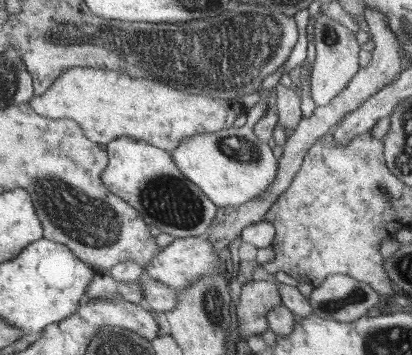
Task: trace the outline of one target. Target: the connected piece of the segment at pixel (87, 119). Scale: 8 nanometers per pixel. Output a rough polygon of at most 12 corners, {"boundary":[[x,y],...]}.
{"boundary":[[108,67],[65,70],[29,104],[103,146],[170,151],[242,105]]}

